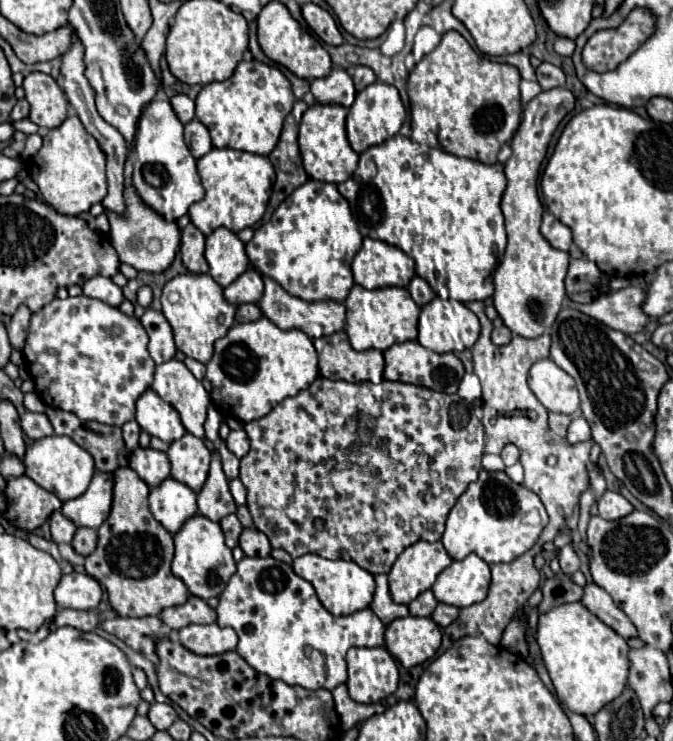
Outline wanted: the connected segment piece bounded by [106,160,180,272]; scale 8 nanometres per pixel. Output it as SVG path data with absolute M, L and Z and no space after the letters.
M126 160L124 174L126 174L126 190L124 190L126 212L124 212L124 216L106 212L110 218L110 242L116 248L120 262L124 262L136 270L162 272L172 264L172 260L176 256L176 250L180 246L180 230L178 230L176 222L166 222L152 208L142 204L142 200L138 198L134 186L132 186L132 162L130 160Z

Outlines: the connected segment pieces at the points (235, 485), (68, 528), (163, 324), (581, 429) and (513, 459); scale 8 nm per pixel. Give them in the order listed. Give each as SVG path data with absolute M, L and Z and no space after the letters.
M232 480L230 482L230 492L232 492L232 496L234 496L238 506L246 502L246 488L244 488L244 484L240 480Z
M56 510L52 516L50 516L50 532L52 532L52 538L54 542L70 542L74 532L76 532L76 526L72 520L68 520L66 516L62 516L60 510Z
M146 310L144 316L140 318L150 342L148 342L148 352L152 356L152 360L158 364L172 360L176 354L176 346L174 346L174 338L172 338L172 328L168 324L168 320L164 318L162 312L156 310Z
M584 418L572 420L566 440L568 440L568 444L578 444L578 442L590 440L590 426L588 426L588 422Z
M508 444L508 446L504 446L504 450L502 450L502 460L504 460L504 464L506 466L512 466L512 464L516 464L518 462L518 458L520 458L520 452L518 452L518 448L514 446L514 444Z

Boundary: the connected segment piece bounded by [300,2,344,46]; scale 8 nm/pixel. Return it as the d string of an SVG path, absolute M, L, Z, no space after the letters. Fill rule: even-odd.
M300 4L300 10L302 10L302 16L306 20L306 24L314 30L314 34L324 40L326 44L332 44L332 46L340 46L344 40L342 40L342 34L334 22L334 18L330 16L328 10L320 8L318 4Z

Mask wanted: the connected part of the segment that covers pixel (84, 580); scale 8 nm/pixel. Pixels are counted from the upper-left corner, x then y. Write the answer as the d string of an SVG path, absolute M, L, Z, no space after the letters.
M72 572L62 576L58 588L54 590L54 598L58 608L96 610L102 598L102 588L92 576Z

